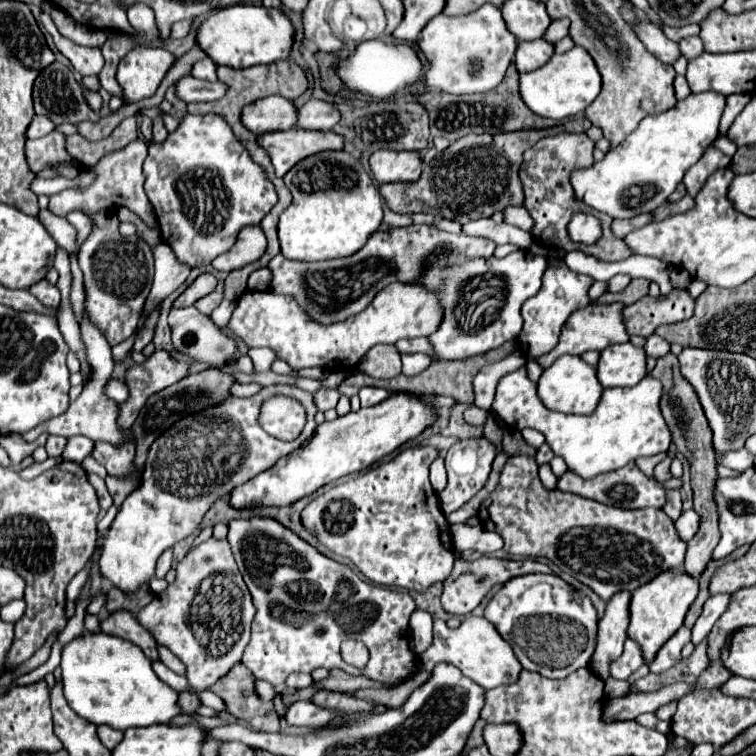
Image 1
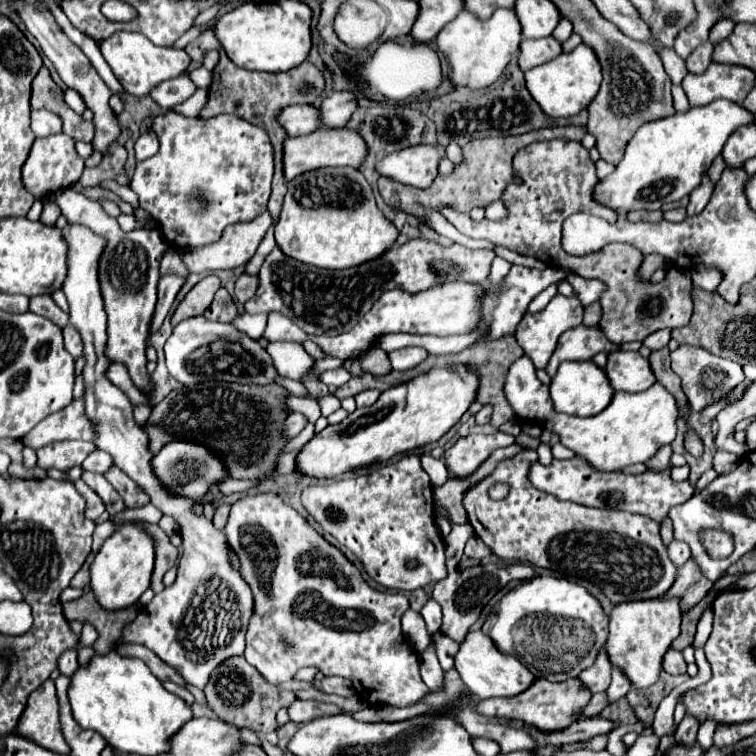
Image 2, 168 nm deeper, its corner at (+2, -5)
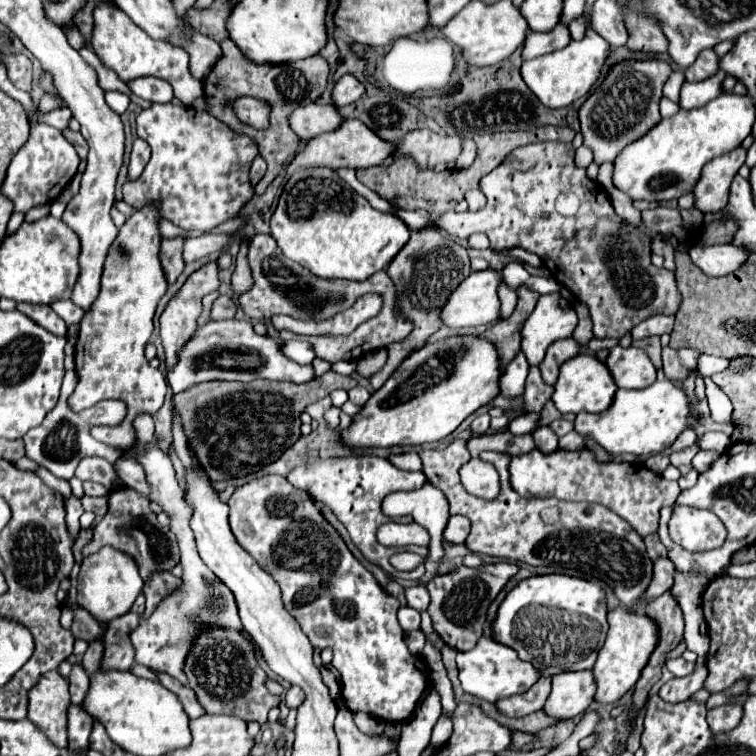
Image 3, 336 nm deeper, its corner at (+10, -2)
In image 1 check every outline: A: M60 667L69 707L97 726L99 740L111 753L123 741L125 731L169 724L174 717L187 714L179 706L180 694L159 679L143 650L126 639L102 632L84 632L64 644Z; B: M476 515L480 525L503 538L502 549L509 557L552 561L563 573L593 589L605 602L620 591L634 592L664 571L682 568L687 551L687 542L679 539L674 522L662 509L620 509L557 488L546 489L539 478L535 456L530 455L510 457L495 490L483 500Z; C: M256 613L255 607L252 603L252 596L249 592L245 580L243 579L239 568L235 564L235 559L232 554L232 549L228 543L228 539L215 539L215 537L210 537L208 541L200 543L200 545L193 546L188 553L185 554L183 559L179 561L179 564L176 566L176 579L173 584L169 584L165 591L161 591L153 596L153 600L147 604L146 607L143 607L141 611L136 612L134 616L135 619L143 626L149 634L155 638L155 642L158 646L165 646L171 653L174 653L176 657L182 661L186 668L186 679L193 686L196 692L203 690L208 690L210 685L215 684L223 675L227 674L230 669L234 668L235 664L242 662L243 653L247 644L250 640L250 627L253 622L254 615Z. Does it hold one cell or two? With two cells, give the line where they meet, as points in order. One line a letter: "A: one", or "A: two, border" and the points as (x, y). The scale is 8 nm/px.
A: two, border (97, 726), (107, 724), (123, 732)
B: one
C: one

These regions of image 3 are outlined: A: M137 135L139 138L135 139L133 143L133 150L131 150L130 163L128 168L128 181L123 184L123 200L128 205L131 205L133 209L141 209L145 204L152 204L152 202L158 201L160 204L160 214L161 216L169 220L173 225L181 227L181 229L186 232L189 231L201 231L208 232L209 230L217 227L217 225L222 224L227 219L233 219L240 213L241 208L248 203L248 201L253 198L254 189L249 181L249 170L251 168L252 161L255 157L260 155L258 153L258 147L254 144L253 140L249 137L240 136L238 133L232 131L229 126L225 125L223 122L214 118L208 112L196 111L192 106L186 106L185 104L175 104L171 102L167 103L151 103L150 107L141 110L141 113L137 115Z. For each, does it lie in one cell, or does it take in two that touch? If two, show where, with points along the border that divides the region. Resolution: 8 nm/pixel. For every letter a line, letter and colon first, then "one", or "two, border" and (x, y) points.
A: two, border (139, 138), (148, 145), (150, 149), (149, 158), (140, 174), (134, 180), (128, 181)

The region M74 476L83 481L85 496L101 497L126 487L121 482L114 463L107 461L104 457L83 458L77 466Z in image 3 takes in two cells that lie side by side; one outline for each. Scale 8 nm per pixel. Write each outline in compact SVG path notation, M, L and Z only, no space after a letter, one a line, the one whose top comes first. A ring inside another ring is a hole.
M90 456L83 458L75 470L74 476L83 482L91 481L105 486L110 492L125 488L114 463L104 457Z
M91 481L83 482L83 489L85 490L85 496L101 497L109 495L110 491L103 485L97 484Z

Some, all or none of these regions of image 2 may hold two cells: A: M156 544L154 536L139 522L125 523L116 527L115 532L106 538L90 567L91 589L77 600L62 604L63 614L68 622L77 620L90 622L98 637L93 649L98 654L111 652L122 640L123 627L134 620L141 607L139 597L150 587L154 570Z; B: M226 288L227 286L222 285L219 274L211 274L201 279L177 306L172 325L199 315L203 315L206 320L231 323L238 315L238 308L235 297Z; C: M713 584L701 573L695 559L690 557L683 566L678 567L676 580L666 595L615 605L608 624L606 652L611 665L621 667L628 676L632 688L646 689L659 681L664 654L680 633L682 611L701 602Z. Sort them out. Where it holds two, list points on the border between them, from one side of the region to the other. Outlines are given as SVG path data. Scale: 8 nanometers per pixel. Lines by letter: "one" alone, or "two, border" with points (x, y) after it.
A: two, border (91, 588), (94, 597), (106, 609), (121, 609), (131, 604), (137, 604)
B: two, border (221, 284), (212, 299), (203, 314)
C: two, border (663, 597), (677, 596), (680, 599), (680, 608), (682, 610)

